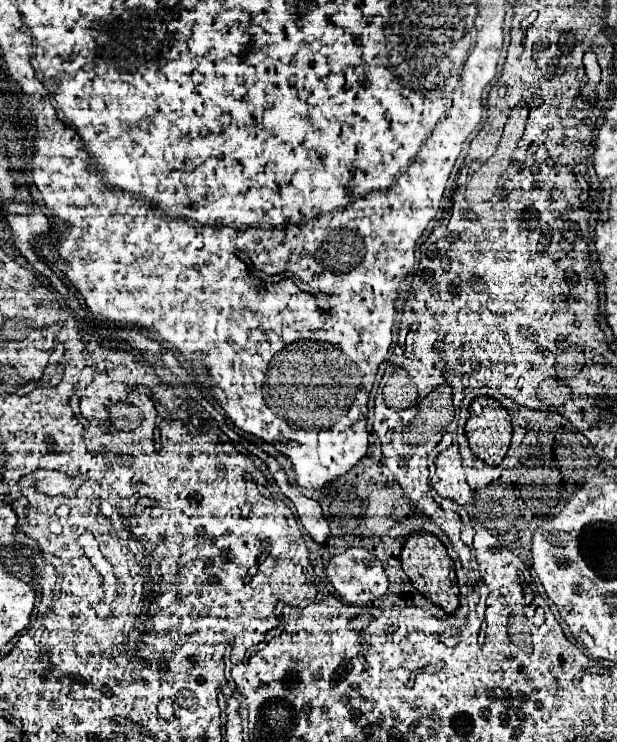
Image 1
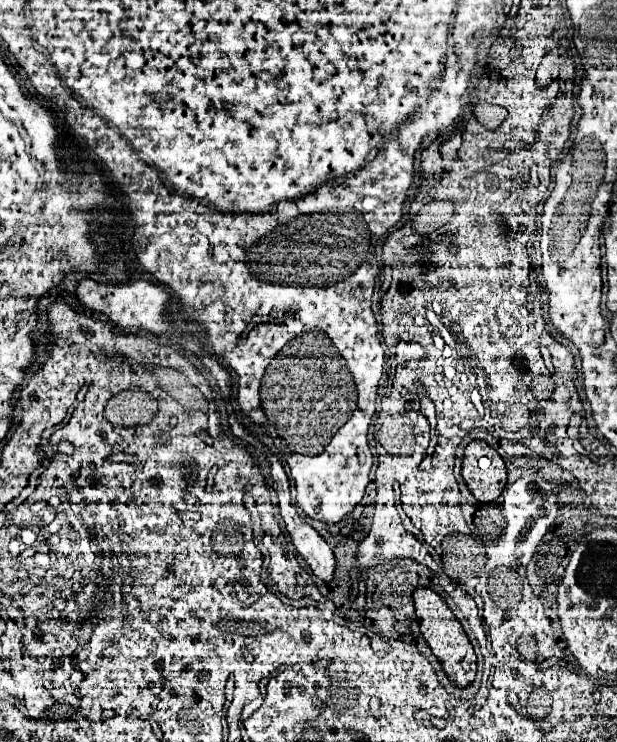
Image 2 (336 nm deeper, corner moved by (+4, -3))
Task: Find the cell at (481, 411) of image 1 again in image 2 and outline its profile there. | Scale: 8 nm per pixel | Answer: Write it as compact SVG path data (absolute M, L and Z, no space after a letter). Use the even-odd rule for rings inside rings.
M472 440L464 450L462 478L478 502L494 502L506 486L506 464L484 440Z

